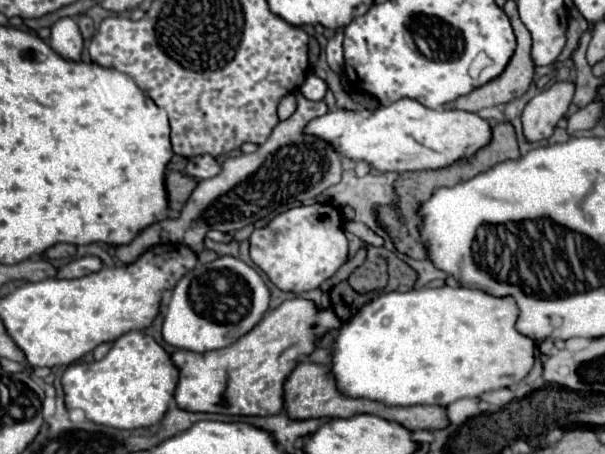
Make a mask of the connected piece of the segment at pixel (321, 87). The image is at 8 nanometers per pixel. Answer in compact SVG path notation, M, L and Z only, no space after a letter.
M309 74L307 80L303 82L303 86L299 88L299 92L303 92L303 96L307 100L323 100L323 96L327 92L327 84L319 76Z

